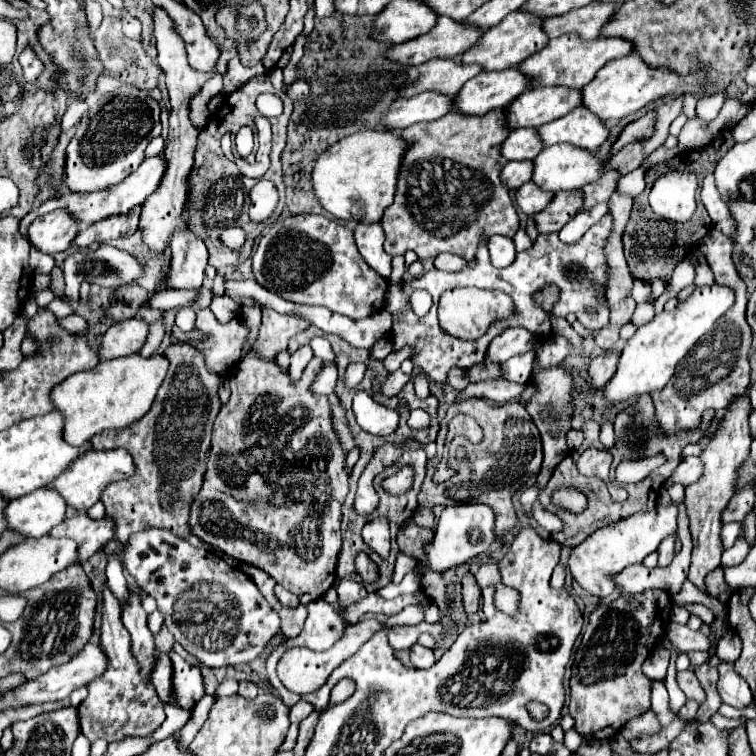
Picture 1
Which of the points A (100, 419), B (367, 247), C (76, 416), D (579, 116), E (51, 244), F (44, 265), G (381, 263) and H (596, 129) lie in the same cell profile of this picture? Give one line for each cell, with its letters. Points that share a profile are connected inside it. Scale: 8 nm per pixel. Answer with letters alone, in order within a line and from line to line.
A C
B G
D H
E
F

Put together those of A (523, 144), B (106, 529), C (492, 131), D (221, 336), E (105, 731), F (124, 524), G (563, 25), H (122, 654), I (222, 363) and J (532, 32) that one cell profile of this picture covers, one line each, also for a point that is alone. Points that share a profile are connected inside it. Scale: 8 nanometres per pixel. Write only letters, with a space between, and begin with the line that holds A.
A
B
C
D I
E H
F
G
J

